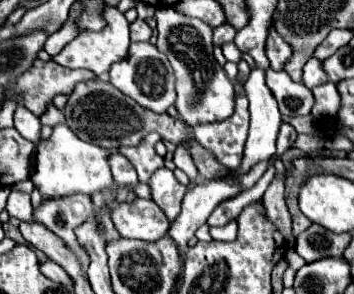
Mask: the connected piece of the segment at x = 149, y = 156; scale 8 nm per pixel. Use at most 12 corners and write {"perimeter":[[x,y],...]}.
{"perimeter":[[147,134],[137,148],[121,146],[119,152],[133,164],[139,182],[147,184],[151,174],[163,168],[155,152],[161,140]]}

